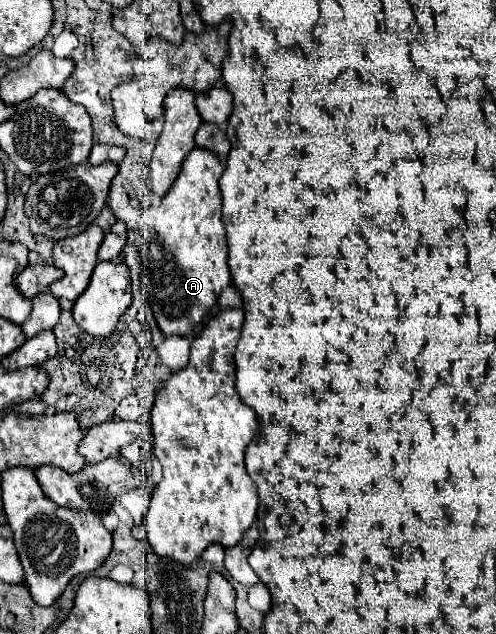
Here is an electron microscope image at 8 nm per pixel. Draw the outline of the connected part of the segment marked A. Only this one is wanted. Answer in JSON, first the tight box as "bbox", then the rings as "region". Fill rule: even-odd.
{"bbox":[141,148,231,336],"region":[[[193,148],[183,162],[183,168],[161,200],[159,208],[147,210],[141,226],[141,254],[145,264],[143,274],[143,290],[147,294],[147,302],[155,314],[157,326],[163,336],[191,336],[193,328],[211,312],[223,288],[231,284],[229,266],[227,266],[227,242],[225,242],[225,228],[221,222],[221,190],[219,178],[225,166],[221,160],[203,148]]]}

